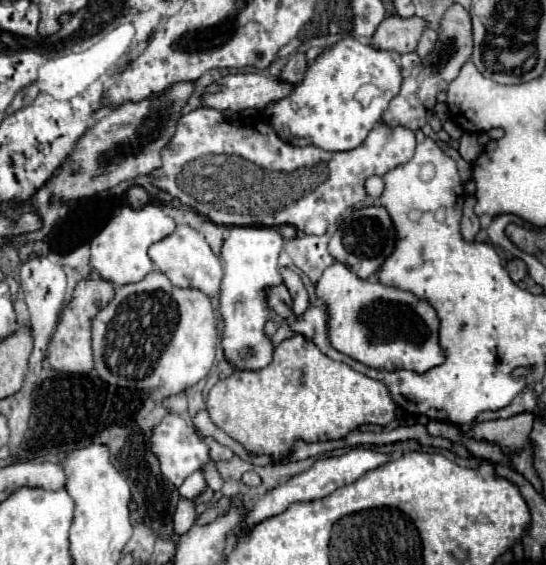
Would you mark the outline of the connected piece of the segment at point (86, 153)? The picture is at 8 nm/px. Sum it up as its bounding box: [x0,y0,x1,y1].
[50,81,194,201]

